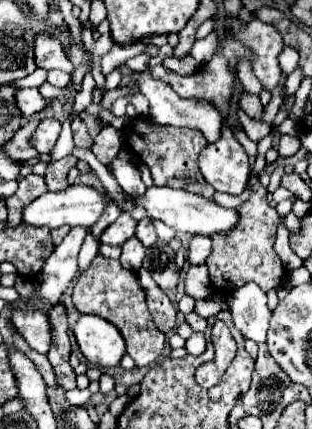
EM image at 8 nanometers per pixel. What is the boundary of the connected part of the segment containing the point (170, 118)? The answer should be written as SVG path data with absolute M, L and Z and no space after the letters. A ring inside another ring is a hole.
M150 70L146 72L132 72L128 76L128 86L136 86L148 100L150 100L150 118L158 124L172 124L172 126L192 126L196 130L200 130L208 142L216 142L220 136L220 126L222 126L222 118L218 114L216 108L204 104L204 102L192 102L186 98L180 98L166 82L160 82L158 78L152 78Z

